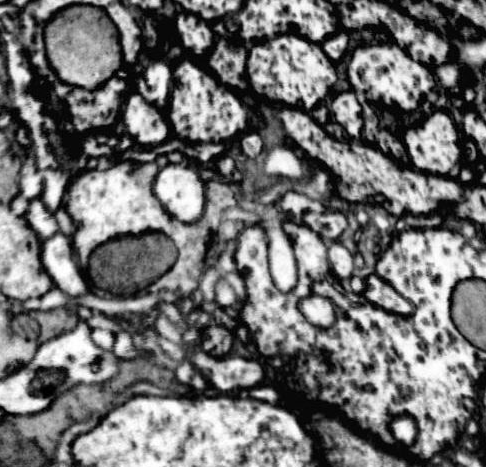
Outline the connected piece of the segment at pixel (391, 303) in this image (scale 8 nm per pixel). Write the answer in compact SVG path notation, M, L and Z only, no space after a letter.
M371 274L367 280L365 280L365 292L363 292L363 296L371 302L371 304L375 304L375 306L379 306L379 308L383 308L383 310L387 310L387 312L393 312L393 314L401 314L401 316L409 316L411 312L413 312L413 306L411 306L411 302L407 302L393 286L389 286L383 278L379 278L377 274Z

